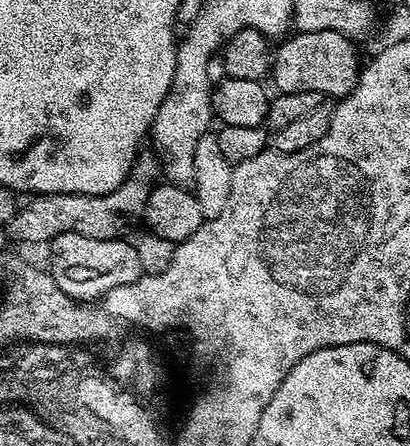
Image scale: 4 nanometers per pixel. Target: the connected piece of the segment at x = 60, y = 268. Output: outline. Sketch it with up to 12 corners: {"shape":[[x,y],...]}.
{"shape":[[62,233],[50,274],[72,299],[141,277],[135,242]]}

